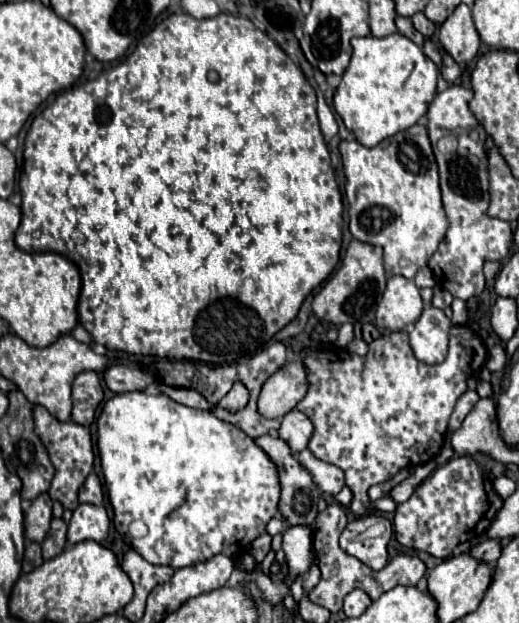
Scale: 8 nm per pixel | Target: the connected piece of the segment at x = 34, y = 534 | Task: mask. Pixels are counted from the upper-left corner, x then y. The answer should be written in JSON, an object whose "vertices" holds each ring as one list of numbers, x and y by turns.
{"vertices":[[47,493,39,495,27,509,25,509,25,537,31,541,43,541,47,537,51,519,53,519,53,501]]}

